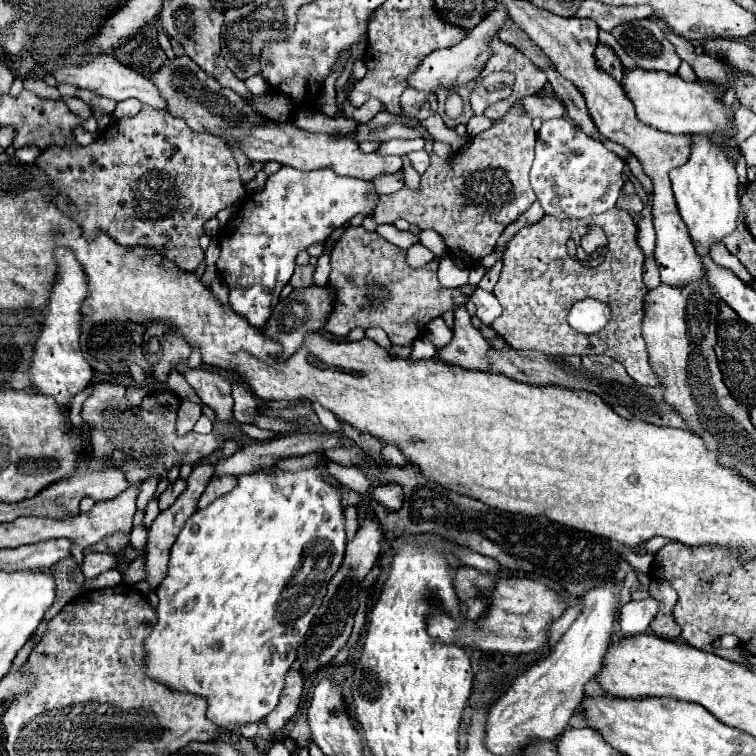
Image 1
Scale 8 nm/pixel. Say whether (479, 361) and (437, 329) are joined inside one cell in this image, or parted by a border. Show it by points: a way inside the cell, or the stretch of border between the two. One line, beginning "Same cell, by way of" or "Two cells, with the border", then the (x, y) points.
Two cells, with the border (440, 349), (452, 341), (453, 329)

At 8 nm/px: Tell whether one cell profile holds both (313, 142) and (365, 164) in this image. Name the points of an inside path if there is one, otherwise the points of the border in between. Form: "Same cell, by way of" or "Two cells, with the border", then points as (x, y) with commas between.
Same cell, by way of (339, 156)

